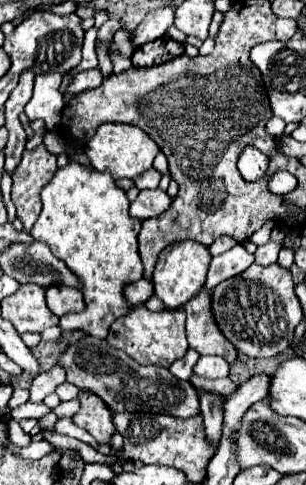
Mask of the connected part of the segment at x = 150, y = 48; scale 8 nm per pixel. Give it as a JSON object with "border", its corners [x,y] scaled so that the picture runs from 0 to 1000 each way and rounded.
{"border":[[[529,76],[529,80],[510,80],[497,89],[451,97],[431,113],[431,130],[444,138],[503,138],[503,134],[529,134],[595,109],[601,109],[595,89],[582,89],[556,76]]]}

